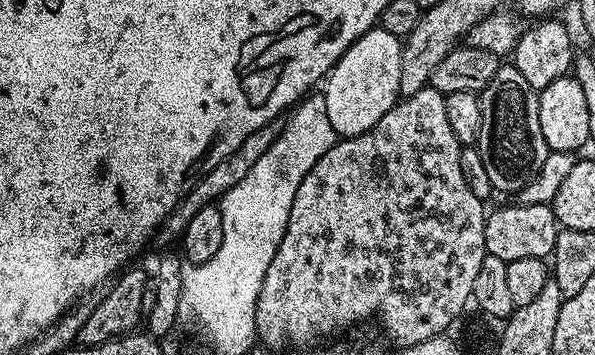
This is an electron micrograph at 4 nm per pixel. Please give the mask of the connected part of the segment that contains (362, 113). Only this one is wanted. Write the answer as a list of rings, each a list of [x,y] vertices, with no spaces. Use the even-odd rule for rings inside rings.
[[[370,32],[357,41],[341,59],[334,64],[323,82],[323,93],[327,104],[327,118],[331,120],[331,128],[341,138],[354,138],[379,124],[387,112],[397,105],[402,97],[401,92],[401,50],[373,50],[373,46],[393,46],[398,45],[399,39],[394,34],[384,32]]]

